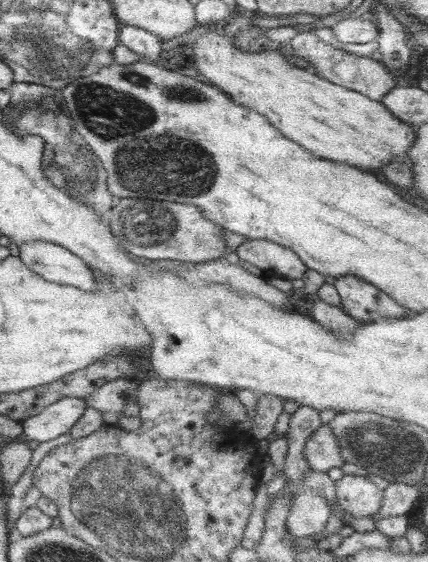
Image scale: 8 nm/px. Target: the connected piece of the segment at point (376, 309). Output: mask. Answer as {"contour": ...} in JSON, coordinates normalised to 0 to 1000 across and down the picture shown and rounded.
{"contour":[[[792,491],[783,495],[780,509],[799,536],[797,550],[839,575],[881,573],[904,564],[956,564],[949,546],[834,491]]]}

